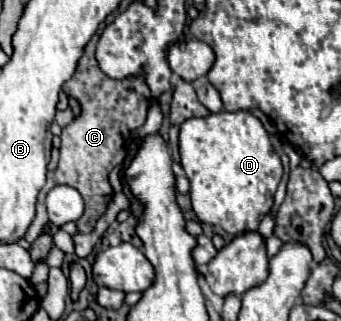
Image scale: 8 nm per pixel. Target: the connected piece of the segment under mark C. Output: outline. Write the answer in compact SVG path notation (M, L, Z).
M94 36L86 48L82 58L78 60L76 74L64 82L62 90L66 96L74 96L80 106L82 114L74 118L68 126L62 128L62 146L60 146L60 162L58 168L48 172L46 186L40 190L40 200L46 198L48 190L56 184L66 184L76 188L86 202L86 212L78 220L80 232L92 232L98 218L104 216L110 200L112 200L112 186L108 180L108 174L124 162L126 158L126 142L132 130L140 128L146 120L146 112L150 106L150 90L142 80L112 80L102 74L98 68L98 62L94 58L94 42L98 36Z

